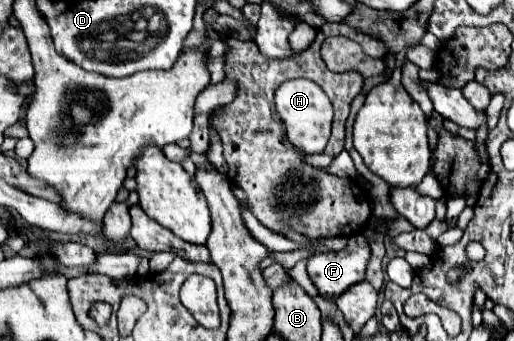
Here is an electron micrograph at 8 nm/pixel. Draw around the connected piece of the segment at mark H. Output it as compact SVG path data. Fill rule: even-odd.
M294 79L286 81L276 89L276 111L284 123L284 131L288 135L290 145L298 149L300 155L320 155L324 153L324 147L330 137L330 127L332 127L332 103L328 95L322 91L320 85L304 79Z

